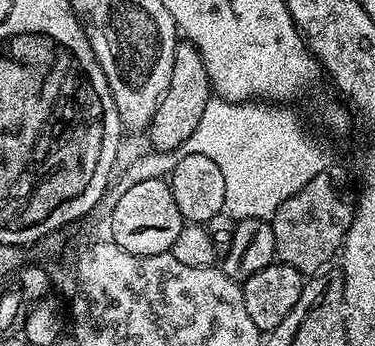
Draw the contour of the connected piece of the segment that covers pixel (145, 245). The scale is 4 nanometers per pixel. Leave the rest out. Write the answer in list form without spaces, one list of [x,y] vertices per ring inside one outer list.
[[[166,178],[145,180],[133,185],[113,209],[114,243],[136,256],[156,256],[169,252],[172,244],[176,244],[176,236],[180,236],[183,225],[182,213],[180,208],[176,208],[176,200]]]

